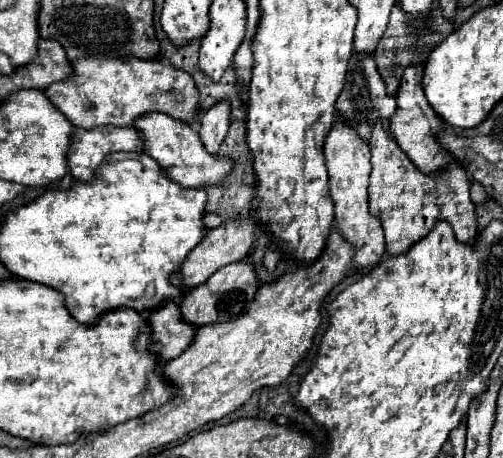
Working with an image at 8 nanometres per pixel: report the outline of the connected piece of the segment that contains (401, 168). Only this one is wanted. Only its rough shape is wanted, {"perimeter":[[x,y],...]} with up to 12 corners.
{"perimeter":[[373,127],[369,211],[389,255],[437,221],[475,243],[471,181],[453,161],[423,175]]}

